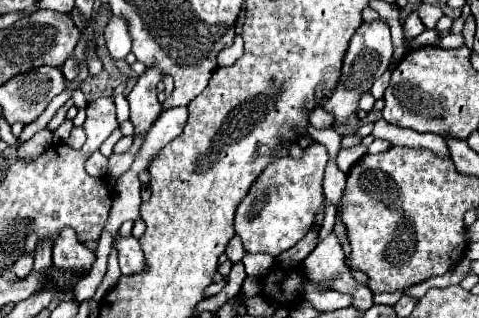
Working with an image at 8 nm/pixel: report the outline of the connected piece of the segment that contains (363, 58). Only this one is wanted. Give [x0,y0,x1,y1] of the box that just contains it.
[317,19,393,127]

